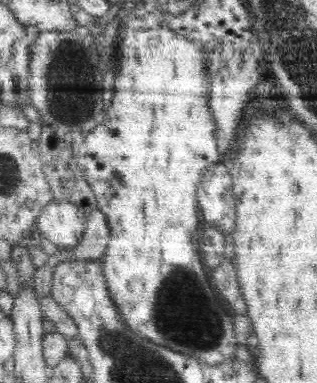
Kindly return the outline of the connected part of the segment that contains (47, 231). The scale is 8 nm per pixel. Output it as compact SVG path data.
M53 200L45 205L36 218L35 229L60 249L71 249L84 239L88 215L69 202Z

